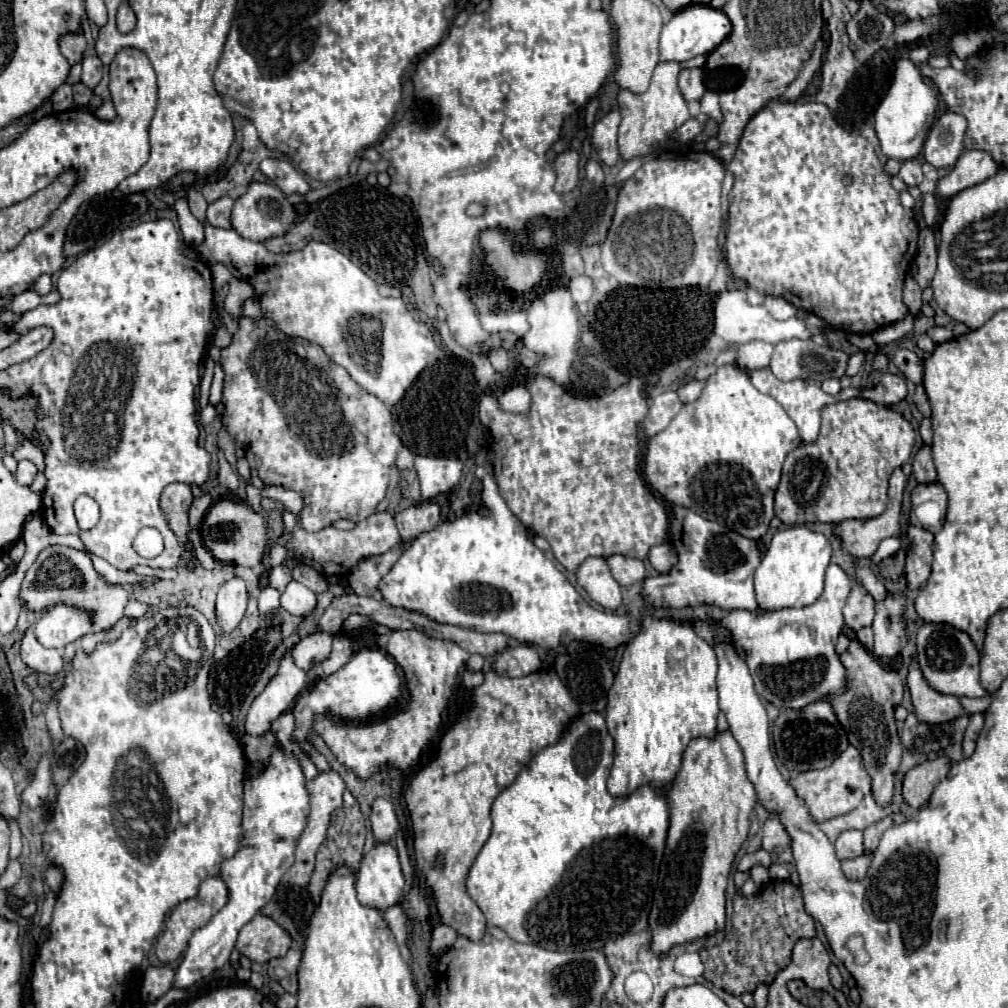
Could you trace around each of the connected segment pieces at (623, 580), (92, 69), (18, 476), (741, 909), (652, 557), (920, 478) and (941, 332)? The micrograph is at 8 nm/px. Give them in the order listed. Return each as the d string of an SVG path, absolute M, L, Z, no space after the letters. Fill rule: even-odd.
M617 554L617 556L607 558L607 564L611 568L613 578L621 586L635 584L635 582L639 582L639 580L643 580L647 576L647 570L645 570L643 560L637 560L637 558L627 558L627 556L619 556Z
M87 56L87 58L83 58L81 64L83 64L81 84L85 84L87 88L93 90L99 84L99 80L101 80L101 70L103 70L101 60L97 56Z
M21 460L21 462L17 464L17 472L15 472L13 476L15 476L15 480L17 480L19 484L31 486L31 482L33 482L35 476L37 476L37 468L35 468L35 464L29 462L29 460Z
M771 880L753 898L743 898L741 894L733 898L731 934L723 940L723 944L699 952L705 966L703 978L717 986L717 974L721 974L721 988L733 996L753 992L761 982L771 984L777 972L781 972L791 962L791 950L797 940L813 936L815 920L805 912L801 890L791 882Z
M659 544L659 546L653 546L651 552L649 552L649 562L651 566L657 570L657 572L669 572L671 566L675 566L677 562L677 554L675 554L675 548L671 544Z
M921 446L913 458L913 476L917 478L917 482L923 484L931 484L937 480L937 472L931 460L931 448L929 446Z
M937 325L930 329L927 334L935 344L941 344L954 337L951 329Z

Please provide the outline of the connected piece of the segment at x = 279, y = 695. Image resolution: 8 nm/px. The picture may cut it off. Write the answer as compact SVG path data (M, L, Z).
M287 654L281 660L277 674L265 686L265 690L253 700L247 718L245 732L249 736L261 736L271 728L271 722L277 720L299 696L299 692L309 684L305 670L299 670L293 658Z

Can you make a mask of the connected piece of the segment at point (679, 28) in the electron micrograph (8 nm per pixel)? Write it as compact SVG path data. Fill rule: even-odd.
M689 6L685 10L679 10L673 14L671 22L663 26L661 30L661 62L685 62L701 54L709 54L715 50L731 32L731 22L725 12L715 10L711 6Z

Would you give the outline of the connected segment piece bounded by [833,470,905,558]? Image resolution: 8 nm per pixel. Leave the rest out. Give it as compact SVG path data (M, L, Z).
M895 470L889 478L889 502L887 510L871 520L843 520L833 528L833 534L841 540L845 554L855 558L869 558L883 538L899 536L899 516L901 516L901 498L905 490L903 470Z

